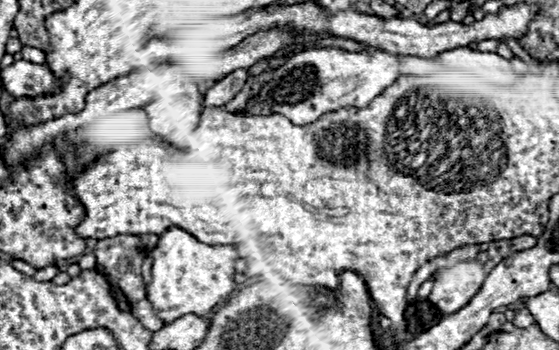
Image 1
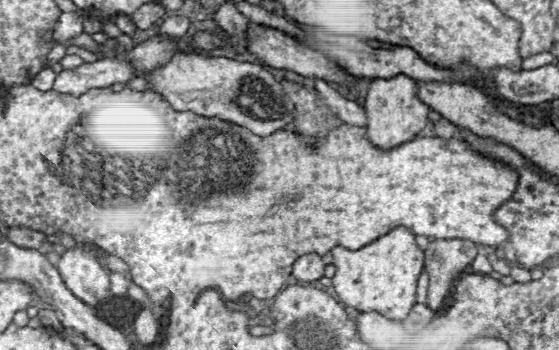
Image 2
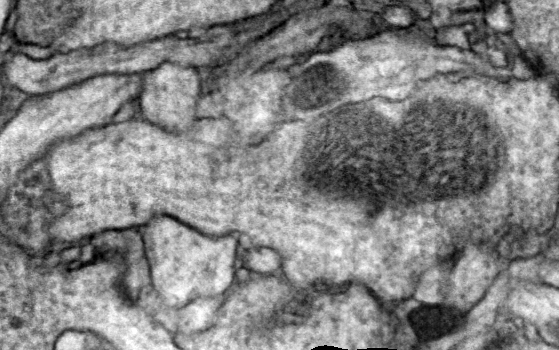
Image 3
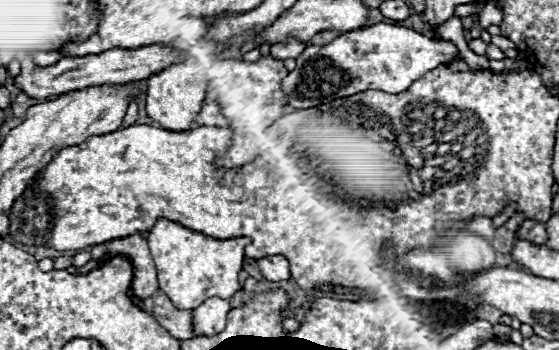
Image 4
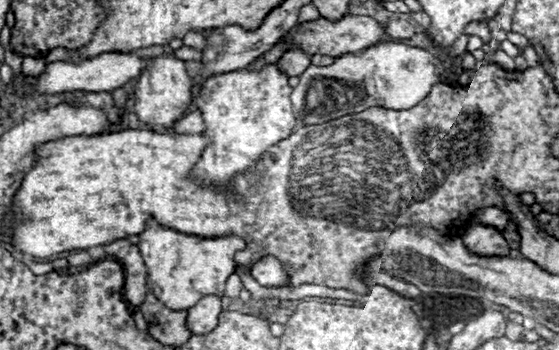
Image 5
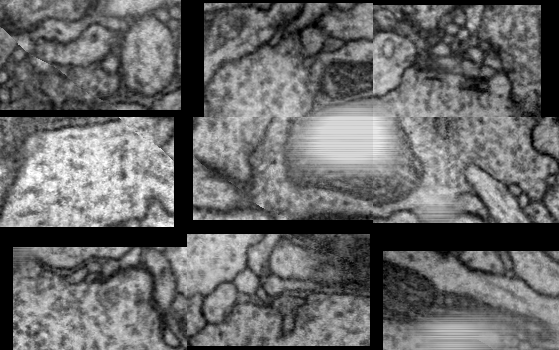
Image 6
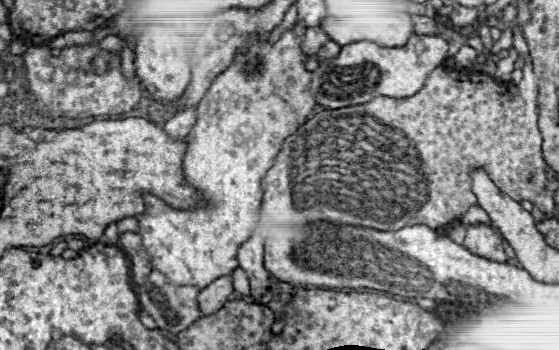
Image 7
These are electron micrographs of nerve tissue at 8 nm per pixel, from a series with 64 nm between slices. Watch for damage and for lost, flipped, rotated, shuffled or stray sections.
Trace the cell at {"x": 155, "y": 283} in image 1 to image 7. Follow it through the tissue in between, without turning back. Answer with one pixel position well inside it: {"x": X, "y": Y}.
{"x": 265, "y": 96}

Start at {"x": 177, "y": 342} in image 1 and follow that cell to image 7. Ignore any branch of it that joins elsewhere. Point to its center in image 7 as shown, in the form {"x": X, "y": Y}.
{"x": 211, "y": 300}

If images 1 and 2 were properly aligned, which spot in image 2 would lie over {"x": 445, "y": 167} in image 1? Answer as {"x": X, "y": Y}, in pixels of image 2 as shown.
{"x": 118, "y": 183}

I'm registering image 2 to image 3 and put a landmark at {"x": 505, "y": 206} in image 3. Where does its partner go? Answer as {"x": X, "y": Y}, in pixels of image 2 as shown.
{"x": 44, "y": 196}

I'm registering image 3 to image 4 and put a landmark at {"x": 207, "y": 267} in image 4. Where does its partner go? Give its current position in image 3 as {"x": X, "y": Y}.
{"x": 201, "y": 260}

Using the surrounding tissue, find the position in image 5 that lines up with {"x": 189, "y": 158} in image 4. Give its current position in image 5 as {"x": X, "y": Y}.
{"x": 178, "y": 163}

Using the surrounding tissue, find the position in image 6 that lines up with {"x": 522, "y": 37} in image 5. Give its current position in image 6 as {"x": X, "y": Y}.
{"x": 487, "y": 47}

